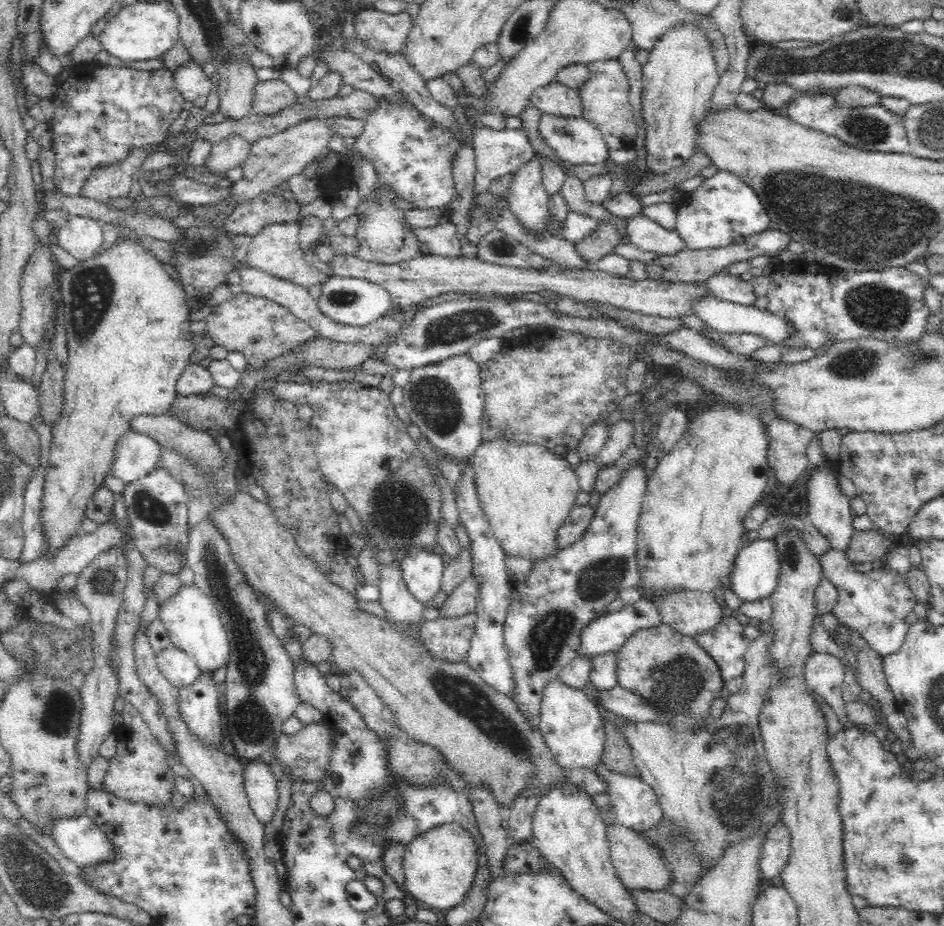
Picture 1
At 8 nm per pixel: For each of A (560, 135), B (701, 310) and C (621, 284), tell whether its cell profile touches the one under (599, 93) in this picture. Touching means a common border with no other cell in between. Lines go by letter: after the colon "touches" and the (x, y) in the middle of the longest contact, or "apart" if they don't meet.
A: touches (597, 128)
B: apart
C: apart

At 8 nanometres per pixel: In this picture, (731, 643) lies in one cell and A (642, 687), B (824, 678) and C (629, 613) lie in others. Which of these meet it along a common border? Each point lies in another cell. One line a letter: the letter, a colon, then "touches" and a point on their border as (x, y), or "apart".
A: touches (711, 658)
B: apart
C: apart

